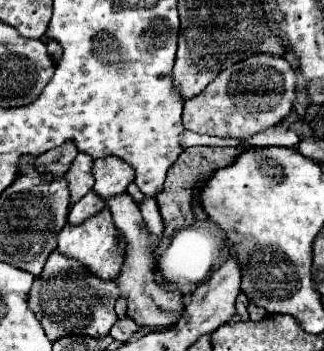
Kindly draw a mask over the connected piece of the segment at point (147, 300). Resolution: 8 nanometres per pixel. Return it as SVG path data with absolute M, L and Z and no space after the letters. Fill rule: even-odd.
M121 194L107 200L107 206L113 214L113 222L117 230L123 234L127 248L123 256L123 266L117 276L117 288L119 296L127 300L127 316L133 318L141 328L149 328L155 332L163 332L171 326L175 326L181 320L181 314L185 310L183 306L183 292L181 290L167 290L157 280L159 268L155 262L155 254L151 252L151 234L145 226L145 220L139 212L139 206L133 202L129 194Z

